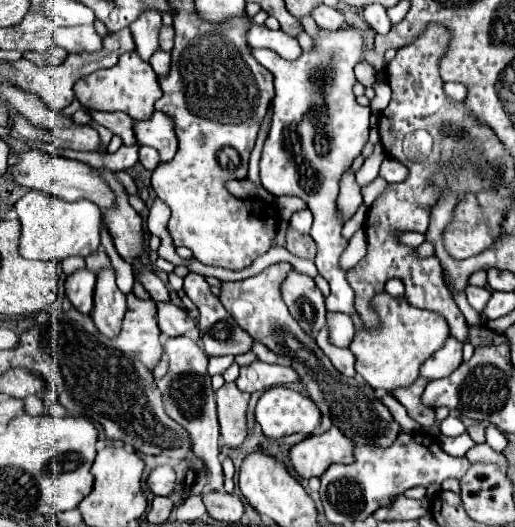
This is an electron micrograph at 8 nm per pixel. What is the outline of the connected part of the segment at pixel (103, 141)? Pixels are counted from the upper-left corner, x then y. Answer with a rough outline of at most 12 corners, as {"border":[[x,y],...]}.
{"border":[[91,121],[100,137],[100,151],[106,152],[113,137],[112,132]]}

